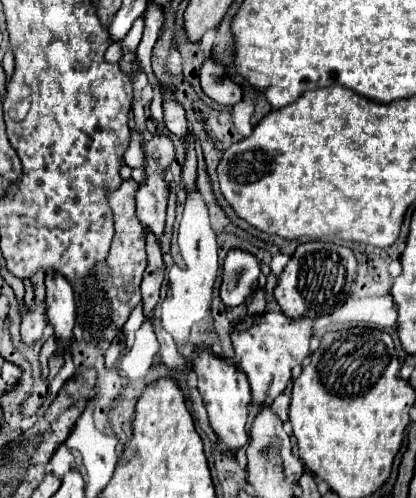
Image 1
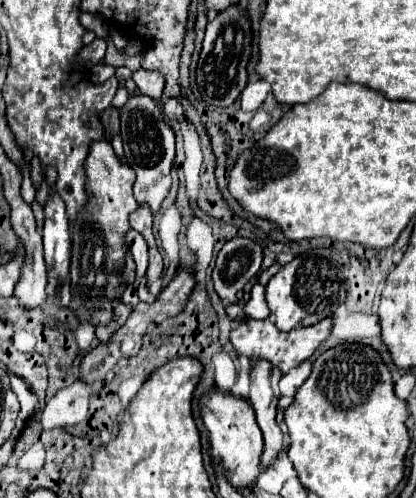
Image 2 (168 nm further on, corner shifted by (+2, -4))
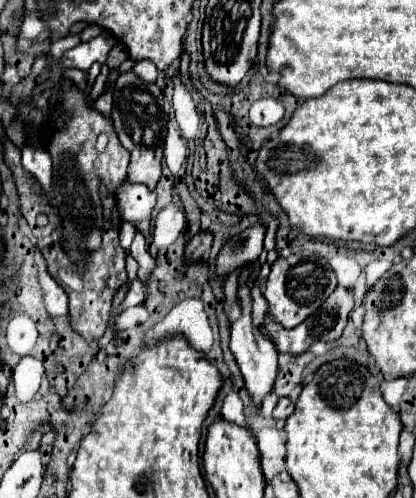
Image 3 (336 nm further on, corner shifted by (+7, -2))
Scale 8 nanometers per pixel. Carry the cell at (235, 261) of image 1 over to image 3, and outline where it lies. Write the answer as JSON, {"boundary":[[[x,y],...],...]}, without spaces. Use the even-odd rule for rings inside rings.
{"boundary":[[[259,220],[251,228],[247,228],[245,232],[227,240],[223,250],[219,252],[219,258],[217,258],[217,274],[227,276],[235,268],[259,258],[259,254],[263,250],[265,230],[267,230],[265,222]]]}

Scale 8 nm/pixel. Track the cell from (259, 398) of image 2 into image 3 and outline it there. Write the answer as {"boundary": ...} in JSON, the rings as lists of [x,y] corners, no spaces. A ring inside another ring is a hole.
{"boundary":[[[239,286],[237,290],[239,306],[241,306],[241,316],[231,322],[231,352],[239,364],[239,370],[245,378],[245,386],[253,398],[255,404],[261,404],[265,394],[273,390],[275,376],[277,376],[277,348],[273,340],[263,332],[265,324],[265,314],[267,314],[267,300],[261,292],[261,286]]]}

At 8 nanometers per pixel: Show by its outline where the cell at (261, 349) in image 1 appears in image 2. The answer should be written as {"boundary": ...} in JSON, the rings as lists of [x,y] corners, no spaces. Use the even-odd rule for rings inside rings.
{"boundary":[[[248,318],[236,330],[230,332],[230,342],[240,356],[246,356],[250,360],[250,364],[254,364],[254,358],[268,360],[272,366],[280,368],[282,374],[286,374],[290,368],[294,368],[302,360],[310,358],[314,354],[314,350],[328,338],[328,334],[330,334],[330,318],[320,320],[314,326],[294,328],[294,332],[280,332],[274,326],[272,318],[264,318],[264,320],[250,320]]]}

